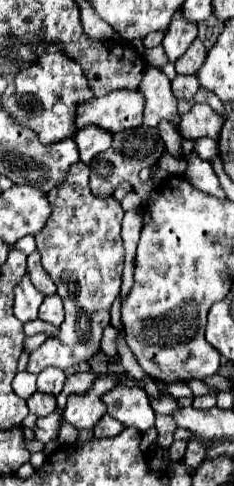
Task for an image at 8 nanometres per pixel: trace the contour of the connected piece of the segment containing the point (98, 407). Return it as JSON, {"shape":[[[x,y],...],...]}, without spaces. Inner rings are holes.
{"shape":[[[109,373],[109,375],[103,375],[99,381],[95,381],[95,385],[85,395],[71,395],[63,411],[63,419],[79,431],[91,429],[93,425],[97,425],[97,421],[107,413],[105,403],[101,401],[101,395],[117,387],[119,379],[121,379],[119,373],[113,373],[113,375]]]}

